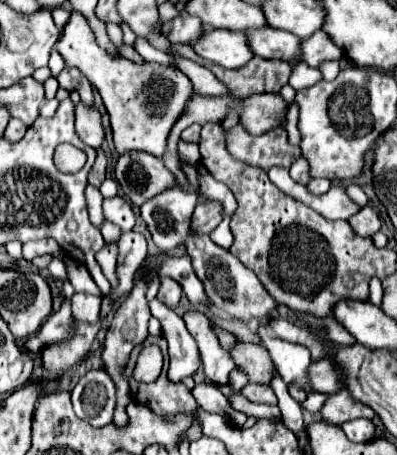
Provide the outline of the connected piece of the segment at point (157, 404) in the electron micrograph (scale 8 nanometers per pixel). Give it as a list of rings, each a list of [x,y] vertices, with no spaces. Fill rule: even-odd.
[[[151,335],[147,337],[147,341],[145,341],[145,343],[141,343],[141,345],[137,345],[133,349],[133,353],[131,353],[131,357],[129,357],[129,365],[127,365],[127,367],[125,367],[125,371],[123,371],[123,375],[129,375],[129,383],[131,383],[131,399],[133,399],[133,401],[137,401],[137,403],[141,403],[141,405],[145,405],[145,407],[149,407],[149,409],[153,409],[153,413],[157,413],[157,415],[193,413],[193,409],[197,409],[197,401],[195,401],[193,393],[191,393],[185,385],[175,385],[175,383],[171,383],[171,381],[167,379],[167,367],[169,367],[167,343],[165,343],[161,337],[151,337]],[[145,343],[159,343],[159,345],[161,345],[161,351],[165,353],[163,371],[161,371],[161,375],[157,377],[157,381],[153,381],[153,383],[141,383],[141,381],[135,381],[135,379],[133,379],[133,369],[135,369],[137,355],[139,355],[139,351],[145,347]]]

